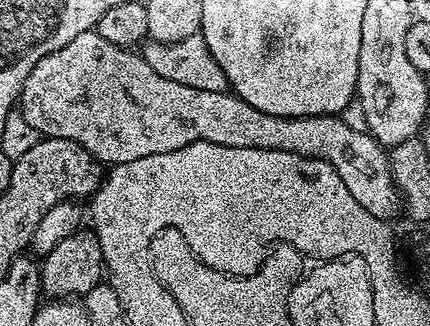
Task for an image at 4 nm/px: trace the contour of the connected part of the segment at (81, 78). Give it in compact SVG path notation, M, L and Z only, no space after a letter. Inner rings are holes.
M94 30L78 34L78 38L66 42L62 50L46 54L42 62L30 70L30 78L26 78L20 91L18 112L41 137L74 142L104 166L134 162L134 158L146 158L150 154L170 154L170 150L182 150L182 146L203 140L218 146L282 150L313 156L315 160L325 160L334 166L338 178L346 182L346 190L350 190L353 198L358 198L358 206L370 210L374 218L391 221L391 216L402 208L400 194L390 174L388 152L363 127L351 128L340 116L282 118L262 114L262 110L254 110L254 106L242 102L231 91L194 90L194 86L170 82L170 78L162 78L162 74L150 70L139 51L114 46L114 42L106 42L106 38Z

